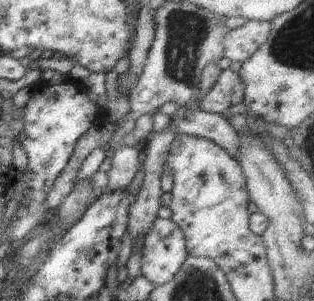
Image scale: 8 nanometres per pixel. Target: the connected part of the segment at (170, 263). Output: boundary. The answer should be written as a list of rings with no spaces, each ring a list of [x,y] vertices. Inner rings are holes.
[[[158,217],[142,244],[142,275],[152,284],[170,282],[188,258],[183,232],[172,219]]]

